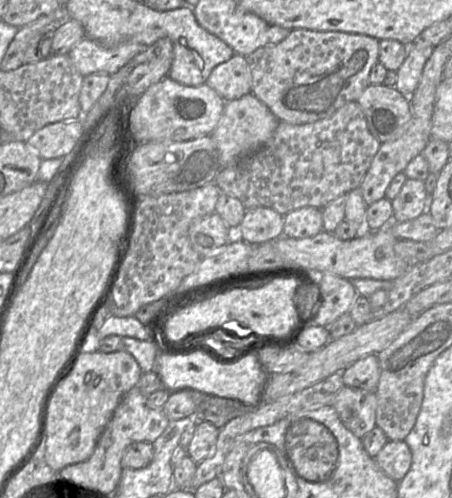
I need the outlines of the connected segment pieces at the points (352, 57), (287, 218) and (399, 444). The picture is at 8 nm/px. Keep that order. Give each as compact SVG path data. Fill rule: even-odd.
M298 28L291 30L289 35L282 41L256 49L254 52L246 56L246 60L251 72L251 93L265 104L279 121L295 125L307 124L328 118L346 103L358 100L366 87L370 85L369 74L372 67L379 62L379 40L364 34L342 31L316 31Z
M304 206L283 216L283 236L308 238L317 235L323 230L321 208Z
M388 440L374 459L386 475L399 482L411 467L412 453L404 440Z

